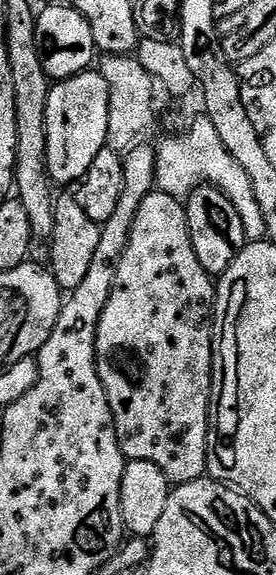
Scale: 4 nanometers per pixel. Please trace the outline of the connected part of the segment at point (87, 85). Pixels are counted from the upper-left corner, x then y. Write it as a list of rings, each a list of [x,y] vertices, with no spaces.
[[[101,70],[81,71],[76,77],[59,79],[51,86],[48,93],[46,124],[48,173],[55,184],[74,185],[88,173],[96,153],[106,147],[109,112],[110,86],[108,81],[104,81]]]

